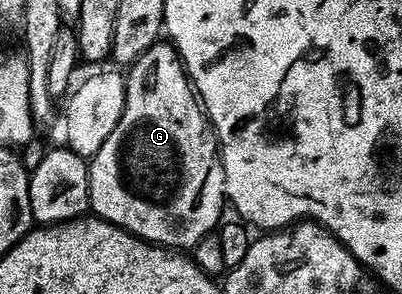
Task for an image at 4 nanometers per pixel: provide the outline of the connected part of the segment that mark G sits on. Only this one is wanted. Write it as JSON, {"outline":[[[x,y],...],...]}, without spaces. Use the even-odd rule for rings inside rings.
{"outline":[[[158,40],[147,52],[140,54],[134,62],[130,62],[127,67],[125,79],[125,107],[122,115],[119,116],[118,123],[107,136],[102,147],[99,148],[93,157],[88,159],[89,164],[89,208],[96,217],[105,222],[115,224],[123,228],[129,234],[134,234],[136,238],[141,238],[145,242],[151,242],[154,246],[172,248],[178,252],[188,251],[188,246],[193,246],[196,242],[201,242],[205,237],[212,235],[222,221],[221,209],[226,209],[227,199],[225,197],[225,173],[221,167],[221,159],[217,148],[217,140],[213,136],[209,120],[205,116],[205,111],[193,89],[185,76],[181,60],[177,56],[176,50],[168,41]]]}

